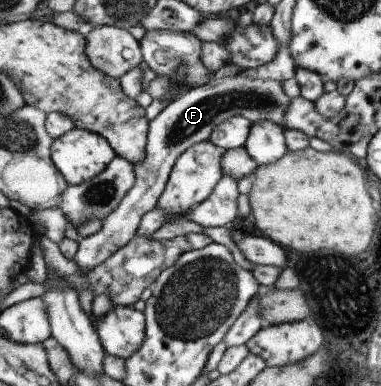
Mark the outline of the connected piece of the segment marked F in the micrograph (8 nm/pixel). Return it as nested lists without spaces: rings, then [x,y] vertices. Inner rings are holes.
[[[236,74],[233,77],[212,80],[171,101],[165,110],[150,122],[147,157],[136,164],[136,183],[133,188],[121,204],[104,218],[103,228],[97,234],[79,240],[80,249],[75,258],[76,277],[103,264],[112,254],[127,246],[137,236],[143,216],[158,206],[173,167],[186,150],[209,141],[215,127],[228,118],[239,115],[248,118],[252,123],[271,119],[287,130],[284,120],[286,108],[291,101],[292,98],[289,98],[283,90],[282,82],[273,79],[255,79],[249,74]]]

